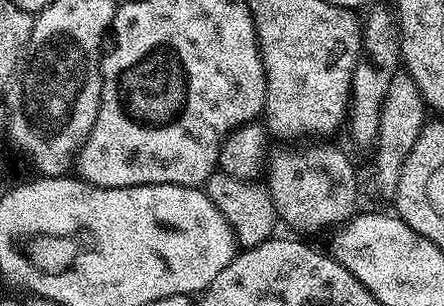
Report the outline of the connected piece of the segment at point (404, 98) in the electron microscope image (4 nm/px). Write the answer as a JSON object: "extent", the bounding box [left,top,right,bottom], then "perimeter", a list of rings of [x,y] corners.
{"extent":[370,72,426,200],"perimeter":[[[397,72],[393,76],[383,100],[379,118],[379,132],[374,143],[376,156],[370,172],[372,184],[377,194],[388,198],[388,200],[395,197],[402,164],[404,164],[406,156],[410,154],[410,150],[413,149],[414,143],[417,142],[418,134],[424,128],[426,123],[424,112],[426,113],[426,105],[413,80],[405,72]]]}

